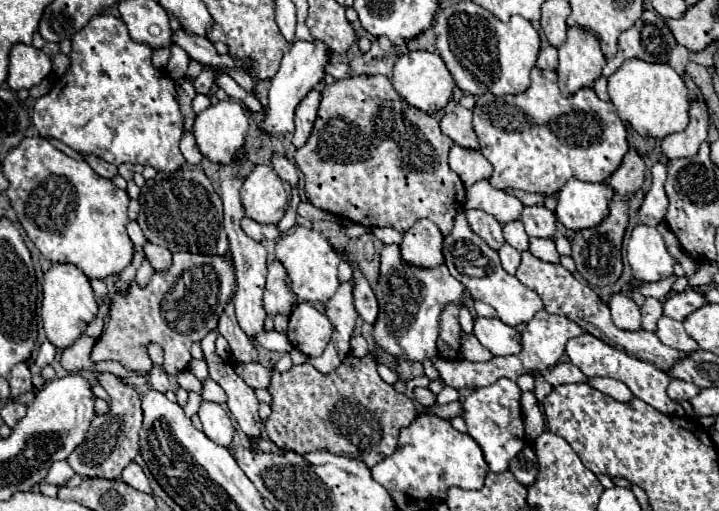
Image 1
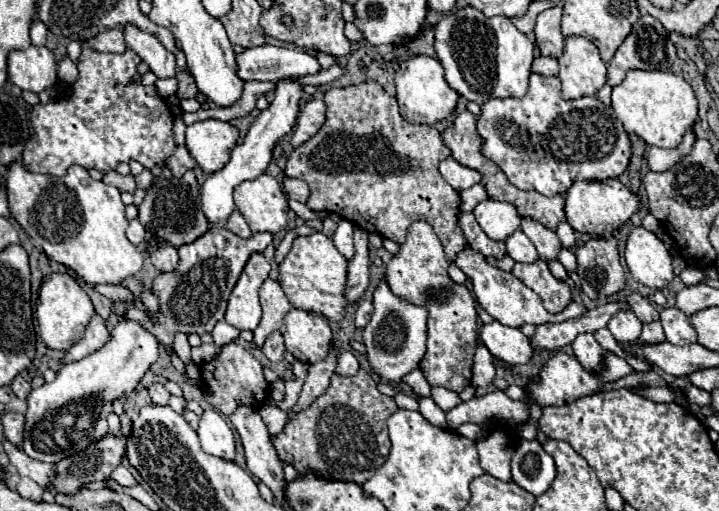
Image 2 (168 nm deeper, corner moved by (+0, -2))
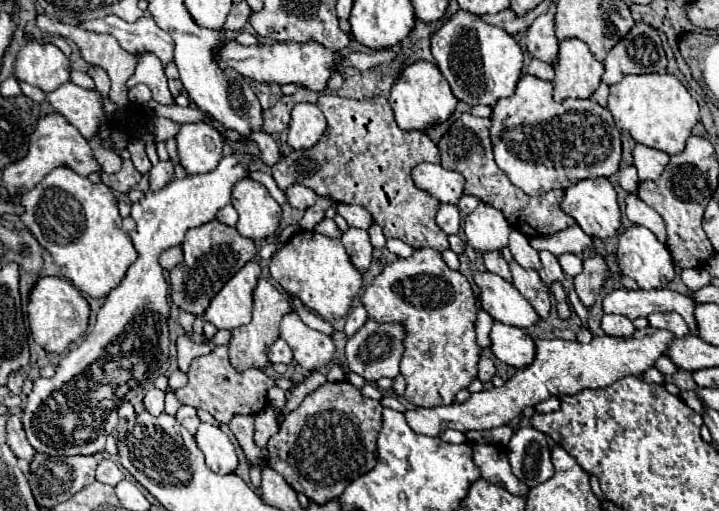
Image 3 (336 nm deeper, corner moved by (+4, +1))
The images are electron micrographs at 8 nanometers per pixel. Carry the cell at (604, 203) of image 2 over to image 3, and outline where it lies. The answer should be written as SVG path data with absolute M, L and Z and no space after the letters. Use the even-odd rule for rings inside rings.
M598 177L598 179L584 179L578 181L574 185L570 185L564 191L564 199L562 199L562 211L566 215L570 215L580 229L590 235L590 237L598 237L598 239L606 239L612 237L618 227L620 227L620 205L618 205L618 195L612 187L612 183L606 177Z

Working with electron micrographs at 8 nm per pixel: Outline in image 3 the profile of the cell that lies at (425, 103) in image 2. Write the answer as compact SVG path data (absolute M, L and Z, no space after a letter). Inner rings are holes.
M416 61L408 65L390 91L390 105L400 129L428 129L430 125L444 123L458 105L458 99L450 91L448 81L442 77L440 69L430 61Z

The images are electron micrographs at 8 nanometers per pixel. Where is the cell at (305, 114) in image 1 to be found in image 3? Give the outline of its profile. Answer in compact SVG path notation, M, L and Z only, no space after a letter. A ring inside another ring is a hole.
M298 103L292 109L292 123L288 127L288 145L292 149L310 149L324 135L324 129L326 129L326 117L318 109L318 105L314 105L314 103Z

